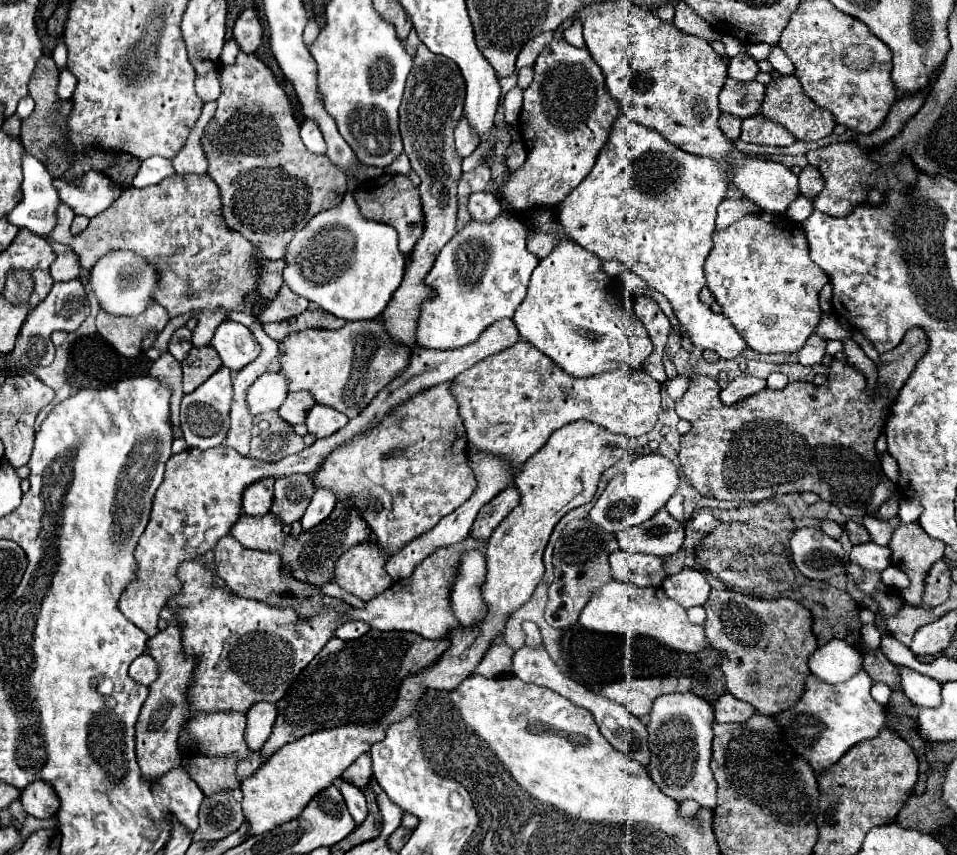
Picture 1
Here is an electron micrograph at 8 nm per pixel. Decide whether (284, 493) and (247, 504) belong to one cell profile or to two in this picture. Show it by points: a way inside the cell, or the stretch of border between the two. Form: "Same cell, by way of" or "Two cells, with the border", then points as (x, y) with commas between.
Two cells, with the border (270, 512), (273, 503), (275, 480)

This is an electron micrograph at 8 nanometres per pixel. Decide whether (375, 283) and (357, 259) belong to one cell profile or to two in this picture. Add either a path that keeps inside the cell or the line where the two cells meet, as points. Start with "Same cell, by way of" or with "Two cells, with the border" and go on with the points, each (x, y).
Same cell, by way of (372, 267)

